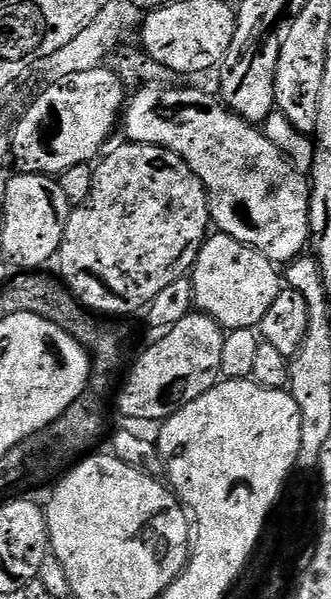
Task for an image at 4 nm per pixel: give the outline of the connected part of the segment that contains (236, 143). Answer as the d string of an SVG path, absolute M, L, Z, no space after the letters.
M160 83L138 87L123 108L126 141L154 144L173 152L199 178L209 199L209 219L218 233L235 238L274 262L291 262L306 251L310 243L309 197L311 184L265 136L260 127L234 115L224 106L213 108L213 100L197 88L160 88Z

